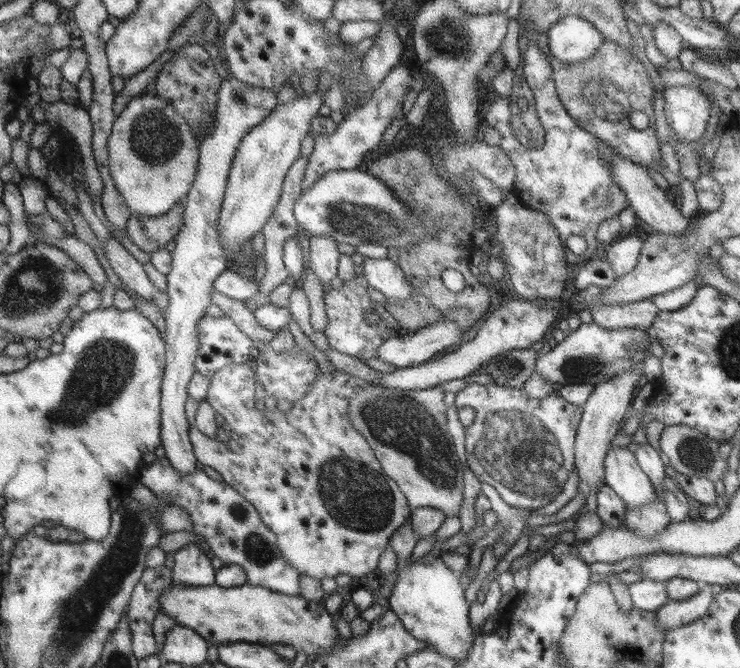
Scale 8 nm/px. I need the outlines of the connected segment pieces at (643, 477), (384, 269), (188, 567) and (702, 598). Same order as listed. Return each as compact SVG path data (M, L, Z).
M627 447L610 448L605 459L605 484L628 507L640 506L654 500L655 490L648 475L641 469L634 452Z
M368 257L362 266L362 275L366 277L369 286L379 290L386 299L398 301L412 295L413 286L393 260Z
M190 543L175 552L175 563L172 570L173 584L182 586L212 586L215 583L216 570L212 567L212 560L202 552L198 543Z
M704 582L698 584L699 590L694 596L679 601L669 599L657 610L657 619L664 632L702 618L708 612L715 595L712 592L712 584Z

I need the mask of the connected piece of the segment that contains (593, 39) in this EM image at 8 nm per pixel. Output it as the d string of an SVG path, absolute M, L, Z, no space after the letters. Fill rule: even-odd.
M570 15L547 30L547 52L553 60L578 64L603 51L603 36L591 22Z

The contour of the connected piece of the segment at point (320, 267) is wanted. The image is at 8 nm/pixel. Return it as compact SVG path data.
M309 235L311 269L319 276L322 284L330 283L337 276L340 258L338 242L330 235Z

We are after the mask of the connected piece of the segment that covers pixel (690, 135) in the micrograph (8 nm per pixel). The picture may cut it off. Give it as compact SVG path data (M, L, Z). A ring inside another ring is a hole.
M695 86L665 87L665 116L670 128L684 143L700 141L708 130L712 100Z

